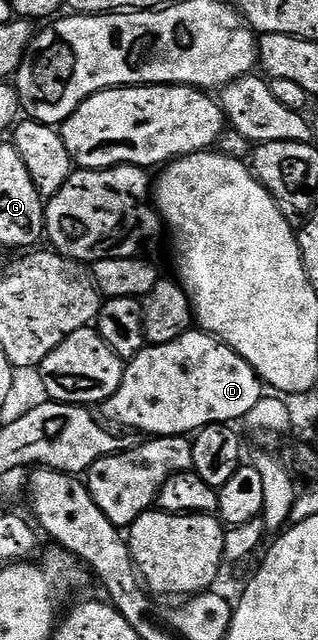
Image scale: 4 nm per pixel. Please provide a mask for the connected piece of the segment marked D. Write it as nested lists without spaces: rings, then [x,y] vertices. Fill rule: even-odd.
[[[193,328],[170,344],[145,345],[144,350],[125,365],[118,392],[103,402],[102,410],[109,423],[117,422],[128,430],[141,430],[144,436],[178,438],[195,435],[196,431],[207,426],[239,423],[265,394],[266,387],[254,368],[250,368],[250,364],[242,360],[234,348],[205,330]]]

